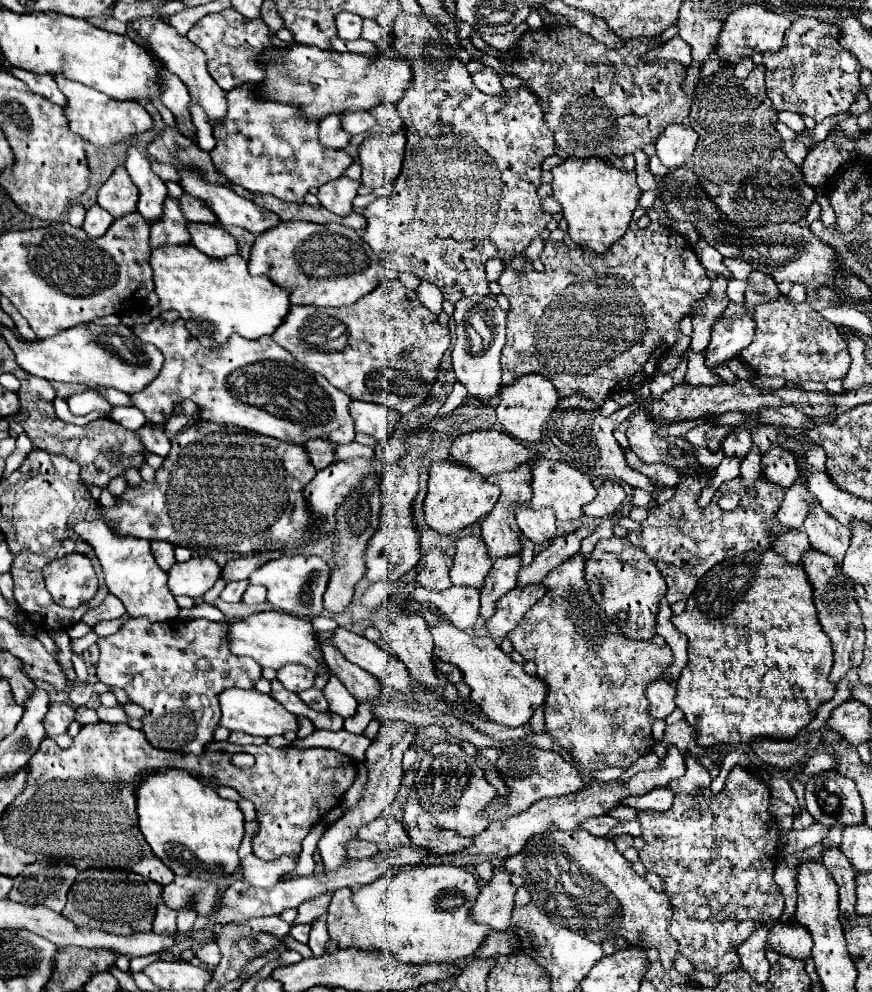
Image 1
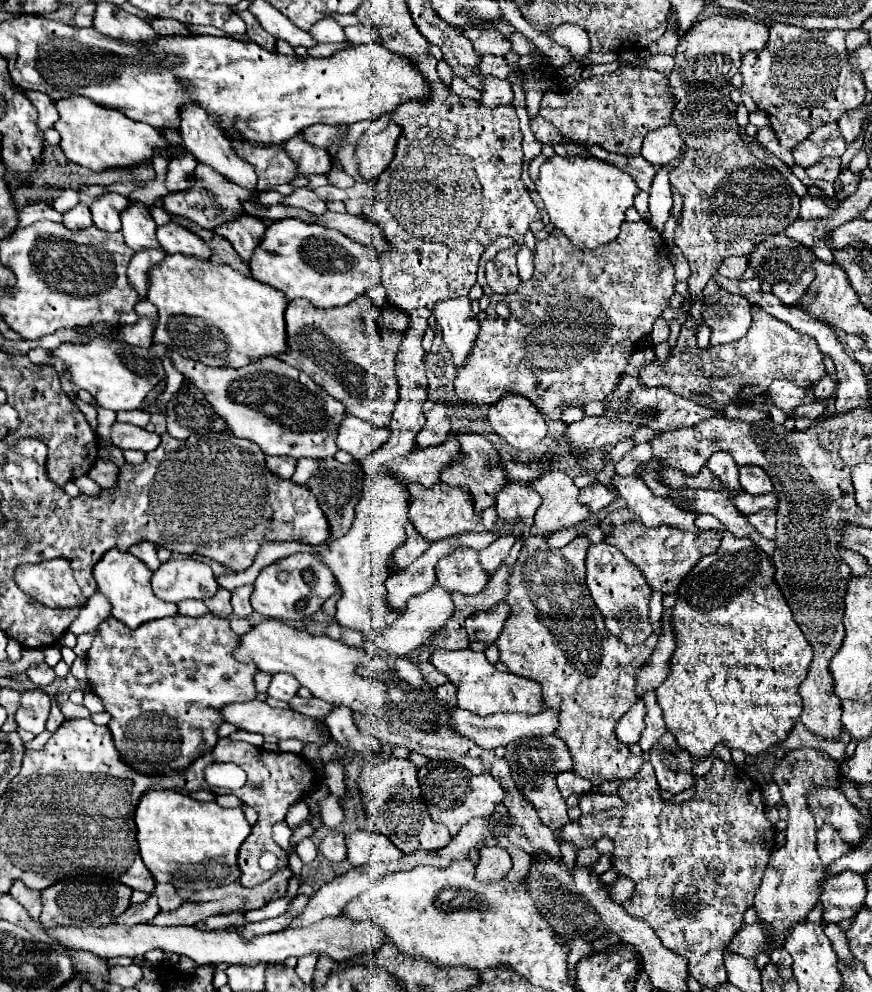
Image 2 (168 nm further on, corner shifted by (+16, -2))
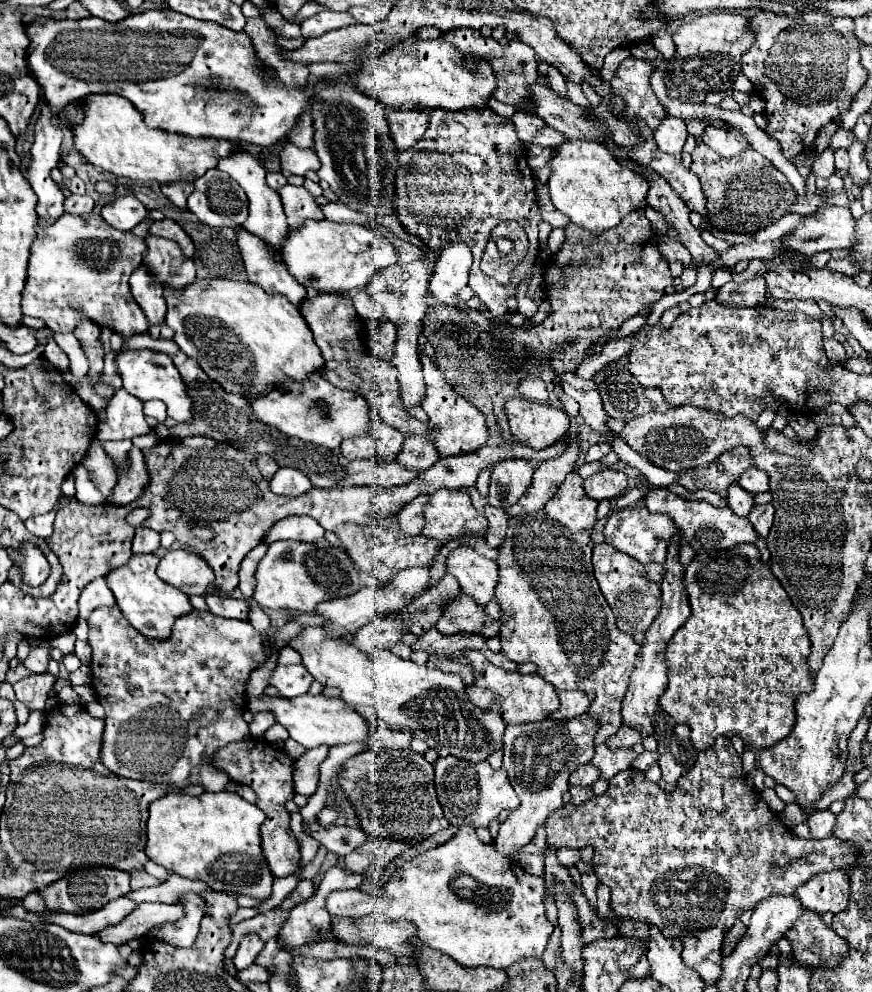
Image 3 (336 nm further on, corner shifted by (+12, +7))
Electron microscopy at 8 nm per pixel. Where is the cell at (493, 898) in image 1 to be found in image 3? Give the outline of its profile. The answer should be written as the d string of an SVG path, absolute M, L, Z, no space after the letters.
M580 715L576 719L548 719L542 723L526 723L506 727L504 733L504 763L508 779L520 797L518 809L500 825L500 833L494 847L502 855L514 855L520 847L528 845L536 835L536 829L544 825L548 815L562 807L562 797L568 791L570 773L594 757L594 735L600 729L600 721L594 715Z

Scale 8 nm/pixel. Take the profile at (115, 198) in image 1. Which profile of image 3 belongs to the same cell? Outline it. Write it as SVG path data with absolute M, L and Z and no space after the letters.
M132 195L118 197L112 203L102 207L104 221L120 231L134 229L138 223L142 223L146 219L146 215L148 215L146 207Z

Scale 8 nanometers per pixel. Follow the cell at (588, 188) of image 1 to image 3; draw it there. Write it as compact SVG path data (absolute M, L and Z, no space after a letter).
M564 141L556 149L550 163L552 175L548 179L548 187L554 207L568 215L572 223L594 235L616 227L624 215L646 205L648 181L642 175L622 167L612 153L596 141Z

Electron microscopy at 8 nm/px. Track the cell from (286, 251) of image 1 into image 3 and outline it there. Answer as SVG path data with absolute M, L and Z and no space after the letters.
M306 221L302 229L290 231L282 247L282 259L292 277L306 289L316 291L352 291L366 287L368 279L380 267L394 265L398 251L388 239L380 239L380 231L364 225L340 225L332 221Z

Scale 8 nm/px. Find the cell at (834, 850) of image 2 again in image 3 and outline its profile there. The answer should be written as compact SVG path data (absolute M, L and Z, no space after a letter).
M814 811L808 817L808 827L812 833L812 839L824 839L832 837L832 829L836 823L836 815L832 811Z

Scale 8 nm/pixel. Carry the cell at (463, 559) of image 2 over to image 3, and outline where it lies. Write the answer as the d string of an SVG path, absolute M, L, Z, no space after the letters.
M456 547L448 555L448 573L454 575L466 595L470 595L480 607L486 607L494 597L498 583L498 565L492 559L478 555L472 547Z

